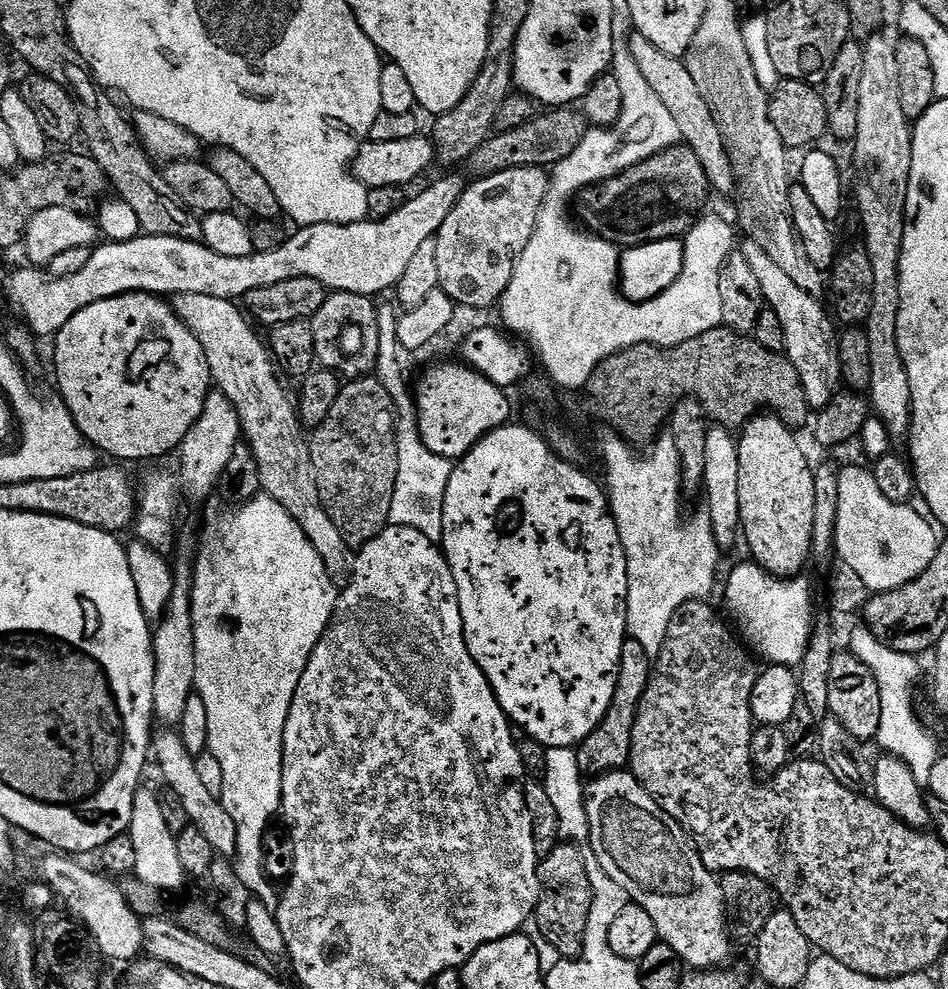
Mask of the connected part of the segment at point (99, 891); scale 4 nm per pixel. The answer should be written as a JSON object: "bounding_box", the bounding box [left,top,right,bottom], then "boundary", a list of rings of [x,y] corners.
{"bounding_box":[39,855,145,961],"boundary":[[[52,855],[56,856],[48,856],[44,861],[39,861],[39,875],[44,875],[41,876],[43,883],[47,884],[59,899],[60,896],[64,899],[65,906],[73,912],[71,915],[87,929],[99,955],[109,956],[112,960],[135,961],[145,951],[144,920],[136,916],[127,904],[119,885],[107,875],[97,874],[95,871],[92,873],[90,869],[75,864],[71,855]]]}

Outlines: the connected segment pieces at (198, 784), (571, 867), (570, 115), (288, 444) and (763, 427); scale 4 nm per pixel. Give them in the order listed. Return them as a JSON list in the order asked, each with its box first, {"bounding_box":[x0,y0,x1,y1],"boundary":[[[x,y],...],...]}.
[{"bounding_box":[151,731,238,858],"boundary":[[[157,731],[152,741],[151,751],[154,753],[155,763],[159,764],[167,791],[176,795],[182,811],[188,815],[187,823],[193,828],[202,830],[202,834],[210,842],[210,846],[216,851],[217,857],[232,858],[236,855],[238,846],[238,825],[234,822],[232,813],[226,810],[223,800],[219,796],[210,794],[210,789],[201,782],[198,775],[196,757],[186,750],[179,731]]]},{"bounding_box":[534,842,592,958],"boundary":[[[561,842],[548,856],[539,861],[540,900],[534,913],[535,931],[562,958],[579,958],[584,949],[586,922],[592,905],[592,880],[588,876],[588,862],[585,853],[576,844]]]},{"bounding_box":[466,106,590,178],"boundary":[[[560,106],[555,110],[541,111],[533,120],[518,126],[509,132],[497,131],[488,137],[478,150],[466,161],[467,175],[472,178],[493,176],[502,170],[511,168],[538,168],[562,162],[562,158],[570,158],[574,150],[578,150],[578,142],[588,133],[590,127],[583,111],[572,106]]]},{"bounding_box":[170,294,356,586],"boundary":[[[178,294],[171,297],[170,303],[180,320],[198,338],[212,369],[215,387],[236,407],[243,439],[254,450],[258,462],[261,489],[282,502],[282,506],[286,506],[288,513],[299,522],[318,550],[332,581],[337,586],[347,584],[354,574],[356,552],[353,545],[342,538],[342,530],[334,526],[330,514],[326,514],[322,506],[314,478],[314,462],[308,449],[310,440],[302,427],[293,397],[292,400],[288,397],[287,390],[276,377],[278,368],[269,345],[263,339],[260,341],[249,317],[233,301],[210,298],[210,294]]]},{"bounding_box":[738,414,814,578],"boundary":[[[757,414],[744,425],[738,436],[738,506],[740,507],[740,526],[742,529],[742,540],[748,543],[748,548],[752,551],[751,559],[755,563],[763,566],[767,572],[771,572],[781,578],[791,578],[803,573],[804,563],[809,563],[812,555],[811,534],[813,533],[814,517],[814,476],[813,465],[808,465],[808,456],[800,449],[800,444],[796,441],[797,433],[789,428],[779,416],[775,414]]]}]

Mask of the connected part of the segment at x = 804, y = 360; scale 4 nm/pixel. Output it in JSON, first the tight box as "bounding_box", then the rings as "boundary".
{"bounding_box":[742,238,842,410],"boundary":[[[751,238],[745,239],[744,242],[742,253],[746,262],[754,270],[755,277],[758,278],[763,303],[767,307],[773,308],[782,322],[782,330],[786,334],[784,352],[794,366],[794,370],[798,370],[798,378],[802,378],[802,390],[806,390],[808,407],[812,410],[822,409],[833,400],[836,393],[842,388],[840,363],[836,349],[837,325],[834,323],[829,309],[827,312],[820,305],[821,301],[817,297],[802,290],[802,286],[798,286],[786,274],[786,270],[782,270],[782,266],[778,266],[778,262],[774,262],[774,258],[770,258],[766,254],[766,250],[762,250],[762,246],[758,246]]]}

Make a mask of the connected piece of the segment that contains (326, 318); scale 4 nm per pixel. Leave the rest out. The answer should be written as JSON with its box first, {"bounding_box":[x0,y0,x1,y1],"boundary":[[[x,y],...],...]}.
{"bounding_box":[311,292,378,378],"boundary":[[[332,292],[311,318],[316,360],[321,369],[335,372],[341,378],[359,378],[369,375],[378,358],[378,314],[373,297],[349,292]]]}

